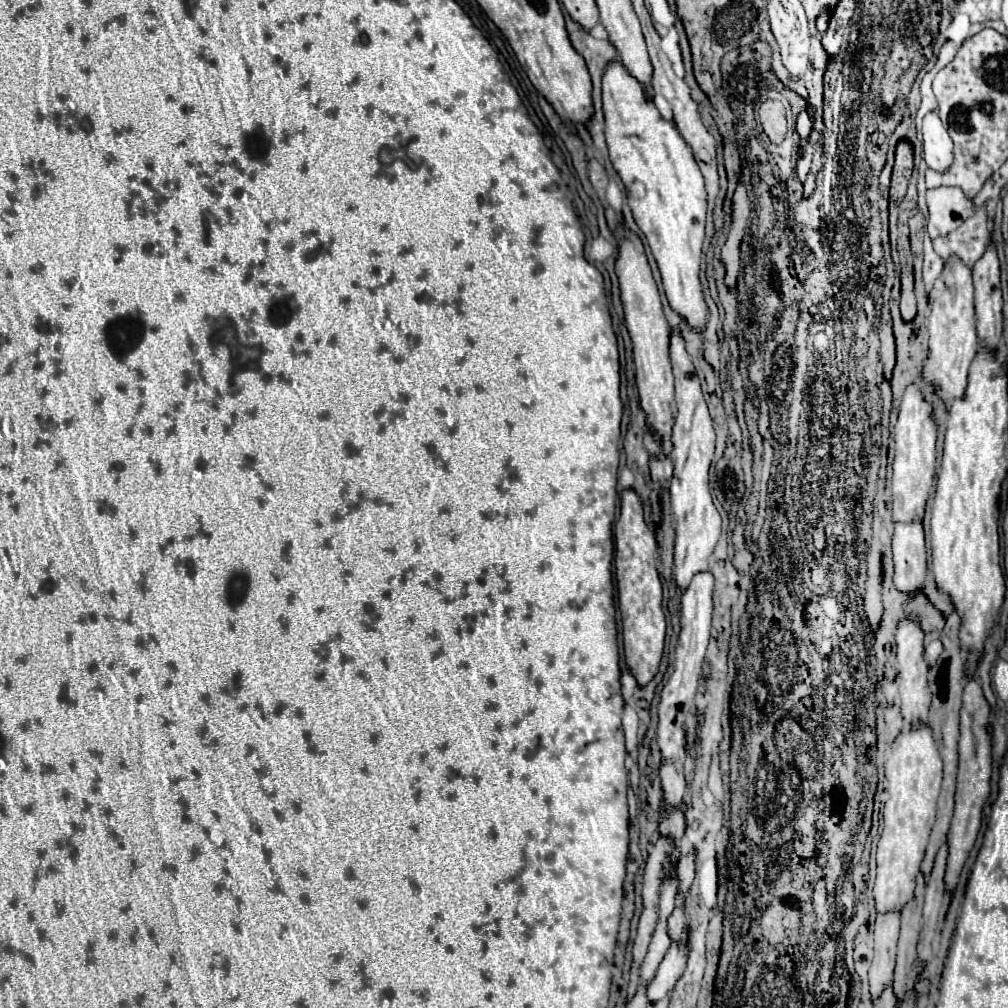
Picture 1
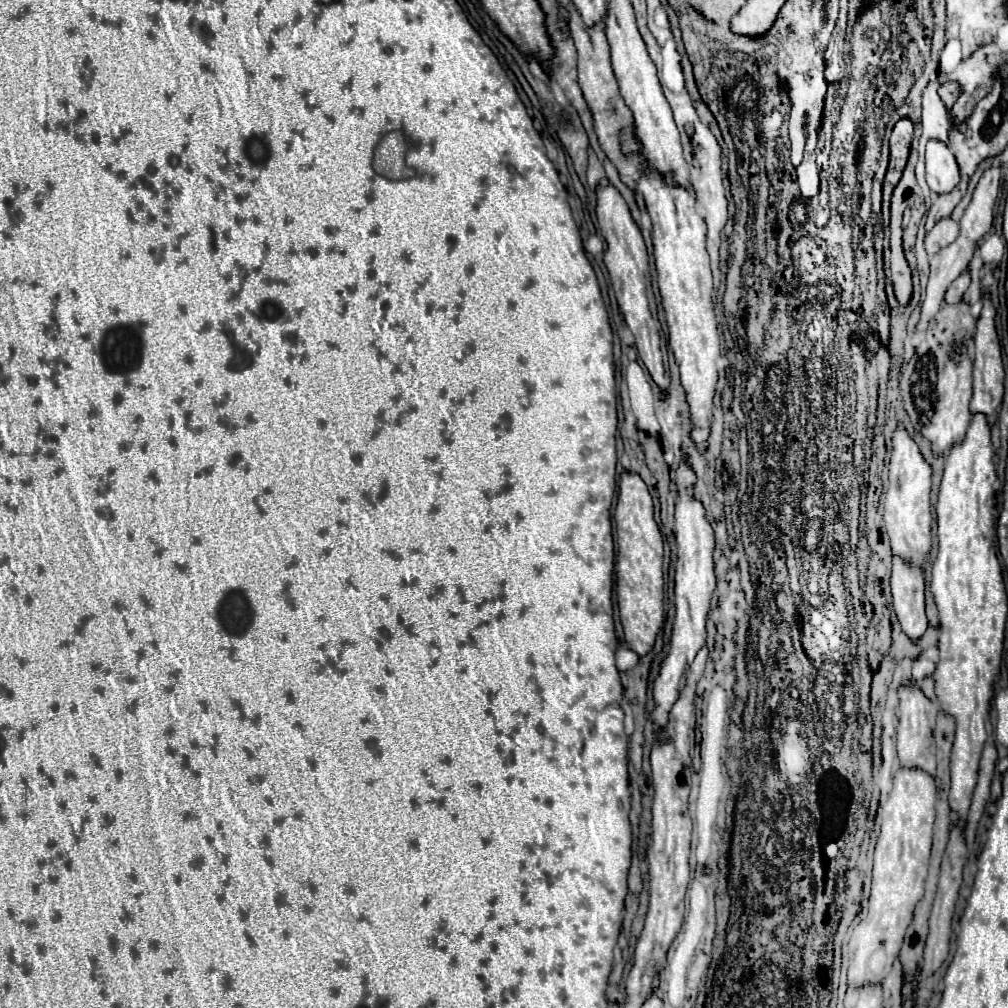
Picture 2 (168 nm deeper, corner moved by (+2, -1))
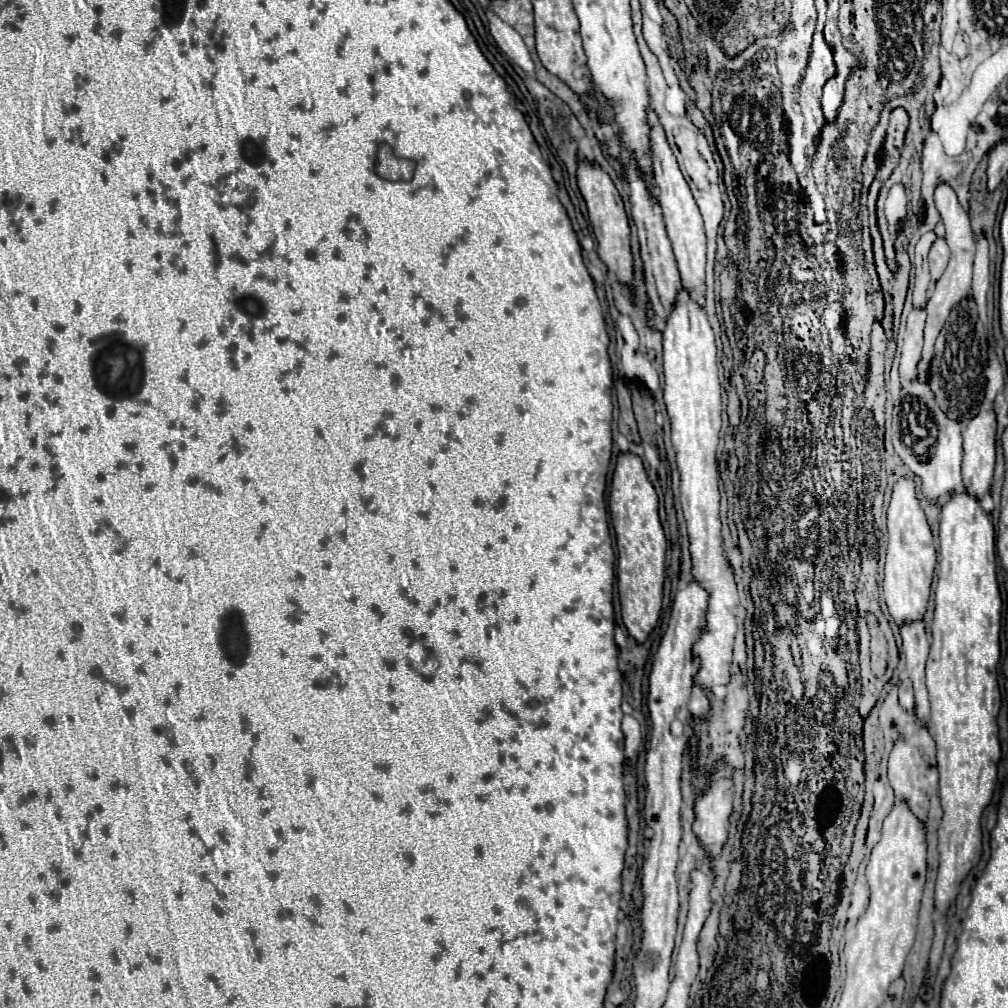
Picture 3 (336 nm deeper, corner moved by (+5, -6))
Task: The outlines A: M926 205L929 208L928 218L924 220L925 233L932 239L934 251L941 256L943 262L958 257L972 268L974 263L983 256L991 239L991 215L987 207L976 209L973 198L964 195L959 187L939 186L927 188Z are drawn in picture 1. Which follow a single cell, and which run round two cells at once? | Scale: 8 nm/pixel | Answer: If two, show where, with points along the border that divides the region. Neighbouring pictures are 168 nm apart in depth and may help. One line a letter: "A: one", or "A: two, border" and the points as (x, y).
A: two, border (976, 209), (956, 228), (932, 239)

